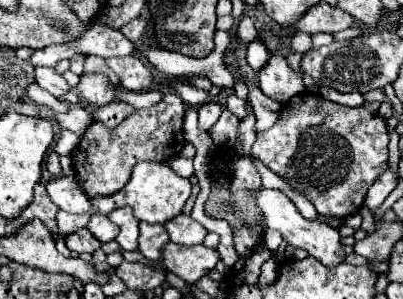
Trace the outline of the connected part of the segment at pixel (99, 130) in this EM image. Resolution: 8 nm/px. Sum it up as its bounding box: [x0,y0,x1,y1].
[70,93,186,199]

